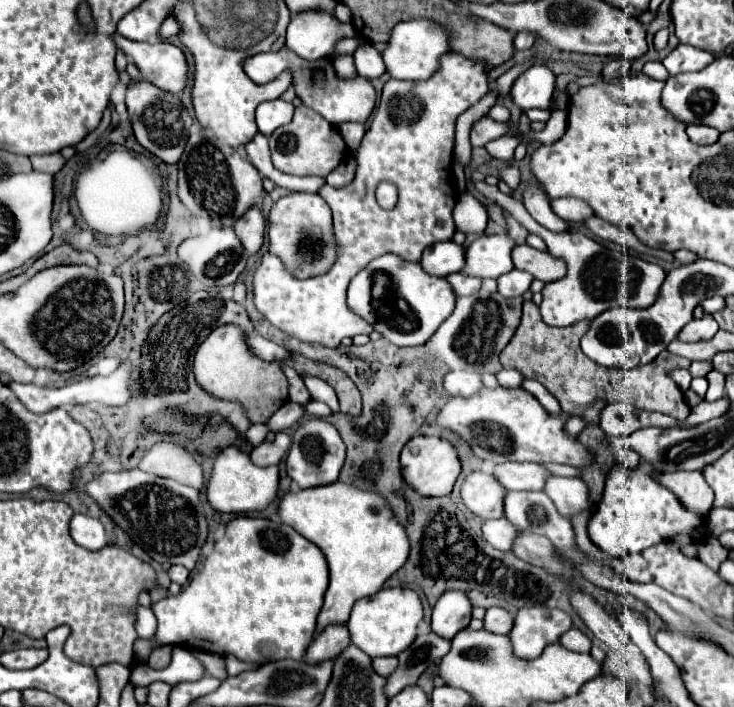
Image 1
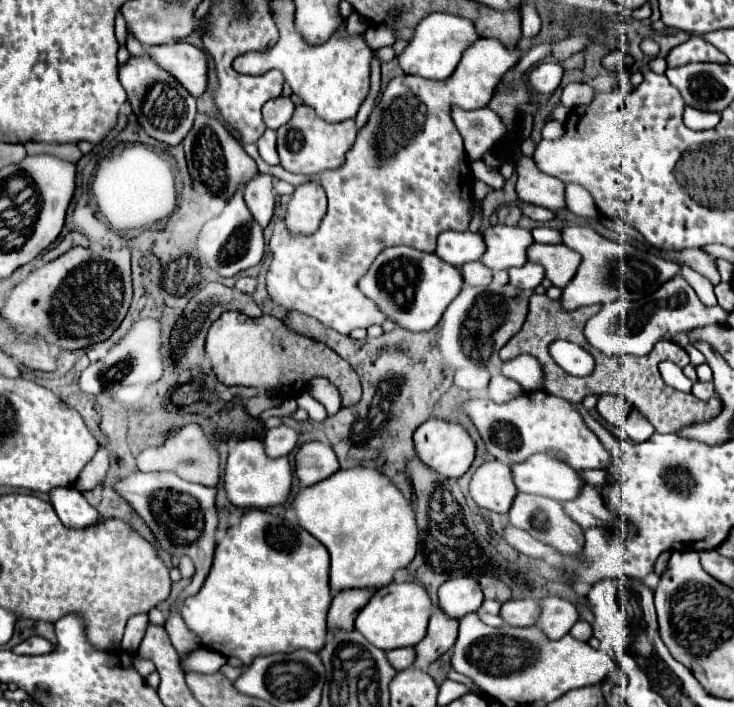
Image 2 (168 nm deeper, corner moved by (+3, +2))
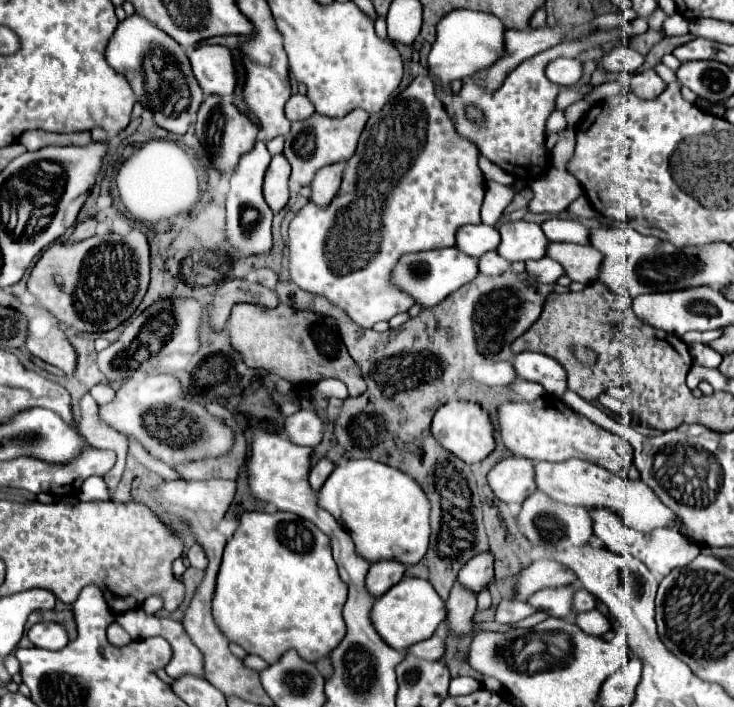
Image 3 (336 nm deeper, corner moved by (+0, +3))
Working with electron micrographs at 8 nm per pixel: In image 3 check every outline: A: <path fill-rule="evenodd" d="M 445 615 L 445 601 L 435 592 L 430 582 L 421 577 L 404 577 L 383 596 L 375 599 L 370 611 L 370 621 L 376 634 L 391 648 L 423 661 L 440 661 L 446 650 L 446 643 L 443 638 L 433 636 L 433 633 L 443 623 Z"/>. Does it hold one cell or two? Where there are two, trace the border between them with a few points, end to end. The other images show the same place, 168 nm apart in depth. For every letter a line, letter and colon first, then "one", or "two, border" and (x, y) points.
A: two, border (432, 636), (412, 643), (405, 651)

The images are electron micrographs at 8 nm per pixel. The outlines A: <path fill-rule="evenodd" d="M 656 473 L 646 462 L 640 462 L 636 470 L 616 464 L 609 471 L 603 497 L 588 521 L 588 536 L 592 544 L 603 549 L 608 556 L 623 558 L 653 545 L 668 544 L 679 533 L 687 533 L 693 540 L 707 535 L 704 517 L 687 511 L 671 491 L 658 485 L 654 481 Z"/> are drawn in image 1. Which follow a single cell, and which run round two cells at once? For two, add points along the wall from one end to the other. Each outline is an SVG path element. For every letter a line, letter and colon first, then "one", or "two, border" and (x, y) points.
A: one

